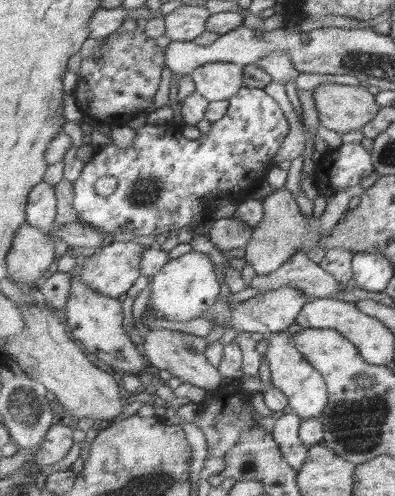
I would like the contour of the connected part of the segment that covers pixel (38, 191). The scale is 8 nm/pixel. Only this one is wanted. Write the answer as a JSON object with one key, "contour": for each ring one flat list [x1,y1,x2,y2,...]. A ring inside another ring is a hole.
{"contour":[[40,182,30,192,27,204,27,222,39,228,43,233,50,233,55,228,57,217,57,194,55,186]]}

